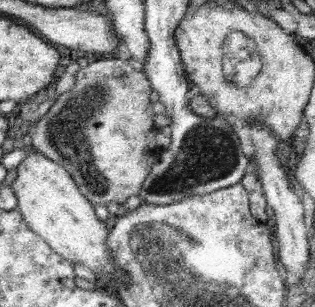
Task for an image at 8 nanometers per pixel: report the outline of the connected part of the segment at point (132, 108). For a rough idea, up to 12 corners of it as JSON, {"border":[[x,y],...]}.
{"border":[[131,61],[82,64],[31,130],[93,205],[140,195],[163,151]]}

